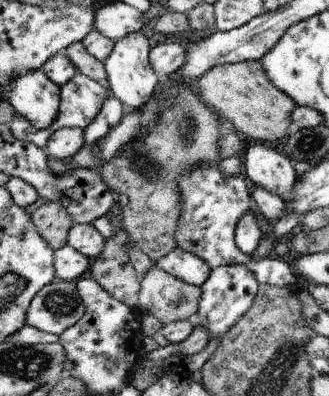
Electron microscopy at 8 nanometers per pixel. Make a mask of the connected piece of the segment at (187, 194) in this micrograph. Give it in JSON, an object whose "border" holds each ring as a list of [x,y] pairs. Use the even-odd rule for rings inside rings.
{"border":[[[218,162],[200,163],[200,166],[192,167],[187,175],[182,175],[179,186],[183,198],[180,201],[182,211],[175,240],[180,249],[200,256],[212,270],[225,265],[244,265],[254,273],[259,284],[286,287],[296,283],[296,273],[291,261],[280,260],[275,256],[268,259],[250,257],[250,254],[240,251],[235,243],[235,231],[239,221],[251,211],[251,190],[244,173],[227,175]]]}

